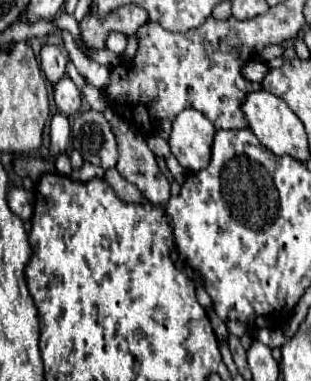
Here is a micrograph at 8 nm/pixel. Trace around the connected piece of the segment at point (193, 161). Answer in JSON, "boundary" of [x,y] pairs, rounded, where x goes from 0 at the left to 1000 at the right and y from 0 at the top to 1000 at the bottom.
{"boundary":[[[630,286],[585,291],[547,349],[553,407],[598,449],[650,449],[675,428],[675,396],[688,370],[688,328]]]}

